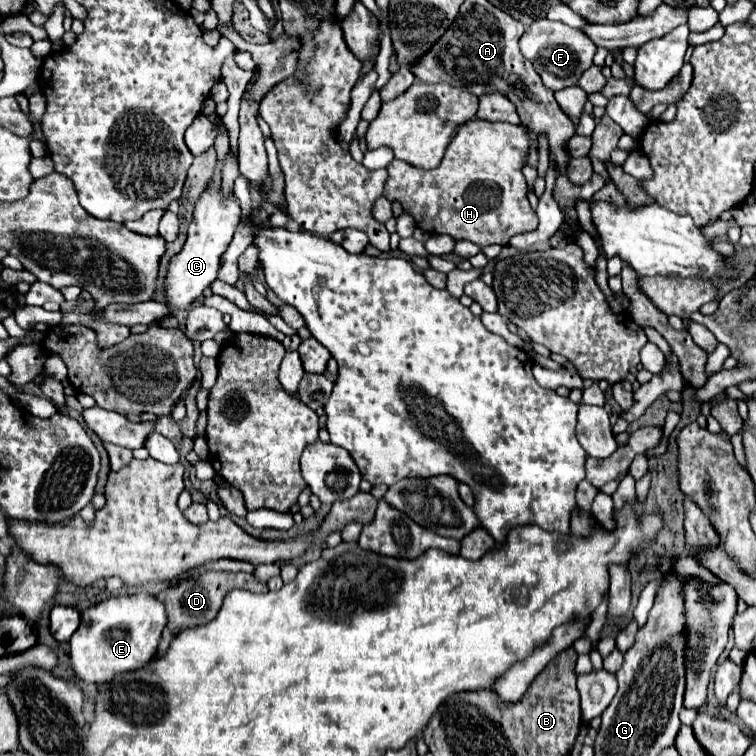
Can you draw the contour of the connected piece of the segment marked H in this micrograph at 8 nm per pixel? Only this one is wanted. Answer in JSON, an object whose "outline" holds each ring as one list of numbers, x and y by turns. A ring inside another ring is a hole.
{"outline":[[473,118,465,122,435,170,423,170,403,160,387,166,389,178,383,196,401,202,403,210,415,218,417,228,427,234,447,234,455,240,471,240,485,248,489,244,507,246,511,236,531,232,539,220,527,200,527,184,521,166,527,164,529,138,525,128,507,122]]}

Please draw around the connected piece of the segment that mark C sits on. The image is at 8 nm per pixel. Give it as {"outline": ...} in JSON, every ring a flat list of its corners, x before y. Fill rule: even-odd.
{"outline":[[209,180,195,204,195,212,193,212,193,220,189,224,185,246,177,256,171,258,171,264,169,264,167,302,165,304,171,310,187,310,189,304,195,298,199,298,203,294,203,290,209,288,209,284,217,278,221,254,227,250,227,246,233,238,233,232,239,226,239,216,241,216,241,208,239,208,235,194,233,192,225,194,221,184,215,184,213,180]]}

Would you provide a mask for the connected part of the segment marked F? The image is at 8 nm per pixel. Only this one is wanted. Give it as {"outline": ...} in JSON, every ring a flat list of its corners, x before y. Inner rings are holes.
{"outline":[[535,20,525,28,525,34,519,40,523,56,533,64,535,72,541,76,543,84,551,90,575,86,581,78,581,74,591,68,593,64,593,54,597,46,583,36,581,30,569,28,561,22,551,22,551,20]]}

